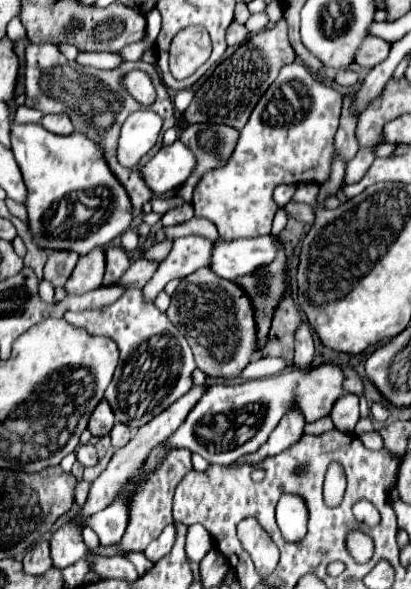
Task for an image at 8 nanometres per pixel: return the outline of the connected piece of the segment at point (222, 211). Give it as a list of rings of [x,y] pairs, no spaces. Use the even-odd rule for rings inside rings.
[[[290,63],[280,69],[276,81],[256,103],[248,123],[240,131],[240,139],[228,163],[224,167],[204,173],[194,189],[194,217],[204,217],[216,223],[218,233],[224,241],[234,241],[240,237],[260,237],[268,235],[272,227],[272,217],[278,207],[272,201],[272,191],[282,183],[324,183],[330,171],[332,141],[340,121],[340,93],[332,85],[314,79],[314,75],[302,63]]]

